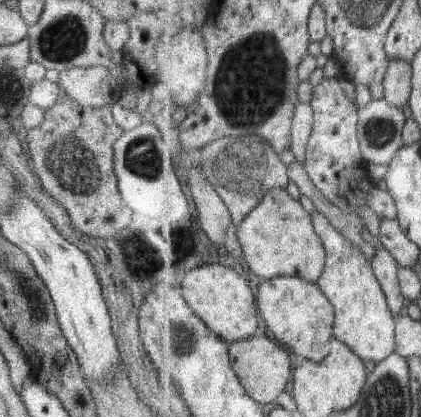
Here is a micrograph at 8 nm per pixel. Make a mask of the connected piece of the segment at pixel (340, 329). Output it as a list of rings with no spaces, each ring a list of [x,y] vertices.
[[[315,210],[313,216],[316,229],[329,253],[327,270],[318,283],[335,303],[336,337],[350,344],[372,365],[390,358],[399,351],[397,316],[376,273],[373,260],[368,259],[368,255],[352,239],[336,229],[326,213]]]

